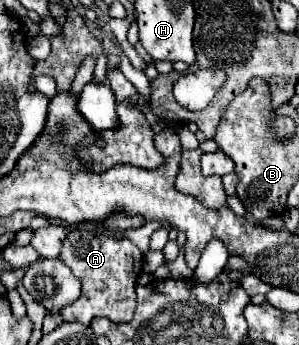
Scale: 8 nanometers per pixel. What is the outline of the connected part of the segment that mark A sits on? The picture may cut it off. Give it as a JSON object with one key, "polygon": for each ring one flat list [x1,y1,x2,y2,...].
{"polygon":[[112,212,112,216,108,216,106,222,102,224,102,228,104,228,102,232,94,232,94,230,80,232,78,230,78,232,70,232,66,236,62,252,60,252,60,260,66,266,70,266,74,276,82,282,80,300,76,300,76,302,64,306,64,310,60,310,60,314,66,322,80,322,80,324,88,326,90,320,96,316,106,316,112,322,132,320,134,306,136,306,134,286,142,272,140,270,142,254,134,242,128,238,116,238,112,232,114,230,118,230,118,232,134,230,134,228,140,228,142,224,144,224,142,216,128,216,126,212]]}

